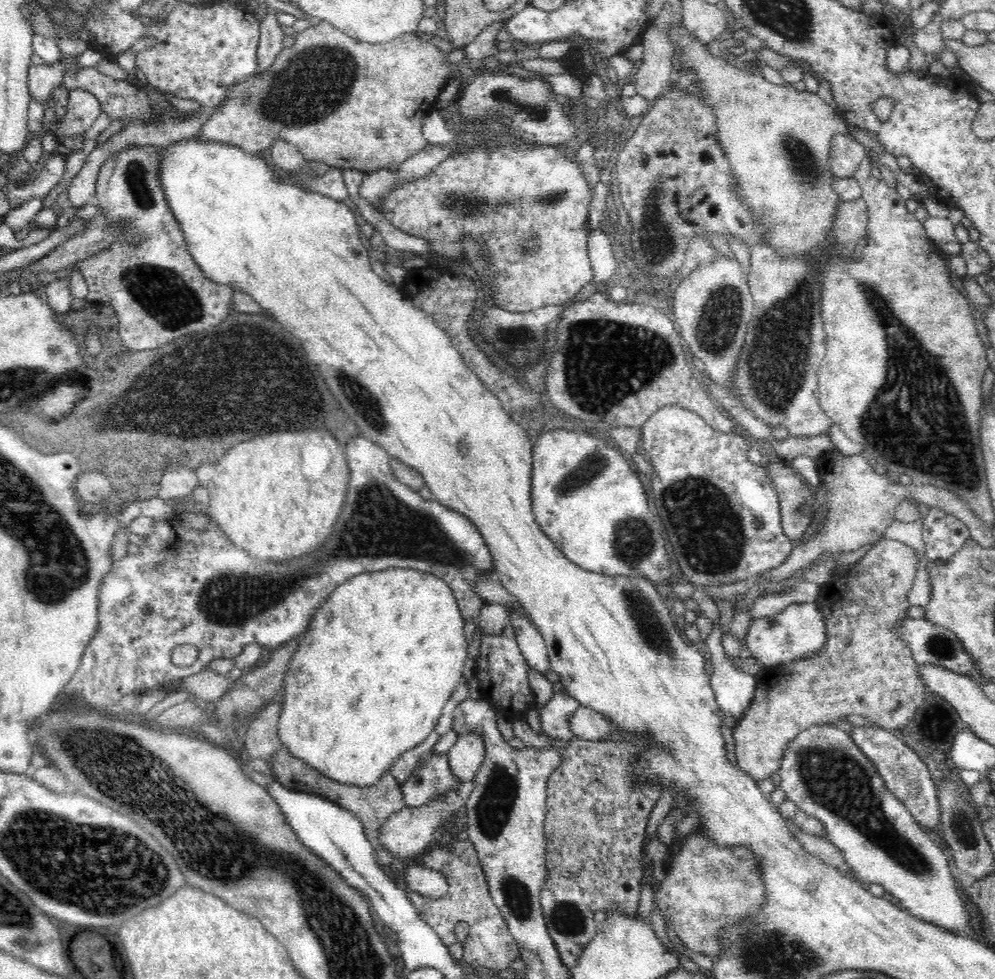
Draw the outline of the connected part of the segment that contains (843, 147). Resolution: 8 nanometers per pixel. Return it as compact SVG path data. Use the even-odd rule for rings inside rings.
M848 133L836 134L832 138L832 150L828 159L830 170L836 177L851 177L867 155L861 143Z

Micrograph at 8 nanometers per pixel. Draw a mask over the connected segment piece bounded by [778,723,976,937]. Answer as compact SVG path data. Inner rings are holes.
M831 723L814 724L814 726L806 728L806 730L802 730L802 732L796 734L796 738L786 746L778 772L781 777L779 786L787 794L787 798L795 802L798 809L804 811L808 815L814 816L814 818L822 822L828 840L844 854L844 859L847 861L850 868L852 868L853 873L858 876L860 882L863 882L865 885L880 884L880 886L883 886L897 901L900 901L900 907L914 918L920 918L926 922L939 926L941 929L961 935L962 937L974 936L976 926L974 926L974 916L972 916L972 910L970 910L971 906L968 901L966 902L966 898L964 898L964 891L960 892L960 890L956 888L956 884L958 883L958 880L954 878L956 871L947 850L943 845L939 845L937 842L932 841L930 834L918 824L918 821L912 816L912 813L887 789L883 778L878 774L875 764L864 756L864 753L856 746L856 743L851 739L848 732L834 727Z

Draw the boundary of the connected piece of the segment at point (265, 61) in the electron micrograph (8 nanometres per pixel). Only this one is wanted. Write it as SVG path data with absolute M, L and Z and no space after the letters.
M269 9L263 21L260 23L260 40L258 44L258 68L256 68L256 73L261 73L267 71L268 68L274 64L276 57L282 49L284 44L284 28L276 20L277 12L273 9Z

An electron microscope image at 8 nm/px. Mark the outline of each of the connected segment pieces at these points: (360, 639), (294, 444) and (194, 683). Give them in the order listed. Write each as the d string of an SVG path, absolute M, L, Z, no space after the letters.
M390 567L386 570L378 570L378 572L364 572L364 574L352 576L350 580L340 584L328 596L326 604L314 612L310 621L308 629L299 641L299 647L292 657L285 678L284 699L280 702L282 710L278 721L280 740L292 756L320 771L324 776L342 784L353 784L362 788L372 786L378 782L378 778L382 778L386 772L389 772L392 764L406 750L416 748L418 744L422 744L428 738L428 734L434 730L440 714L449 704L448 699L452 696L452 692L456 690L458 683L462 682L462 669L468 654L468 643L464 637L466 622L448 584L433 574L404 567Z
M311 429L304 431L271 432L258 436L252 440L246 440L229 448L220 460L215 463L215 475L207 487L210 492L210 504L208 515L210 520L217 524L217 527L237 546L243 548L254 560L264 562L290 562L294 558L302 558L314 550L318 550L332 534L334 522L342 514L344 500L348 491L350 469L346 451L339 445L338 439L326 429Z
M204 669L182 679L180 690L195 694L199 702L216 702L228 692L230 682L227 675L218 674L212 669Z

